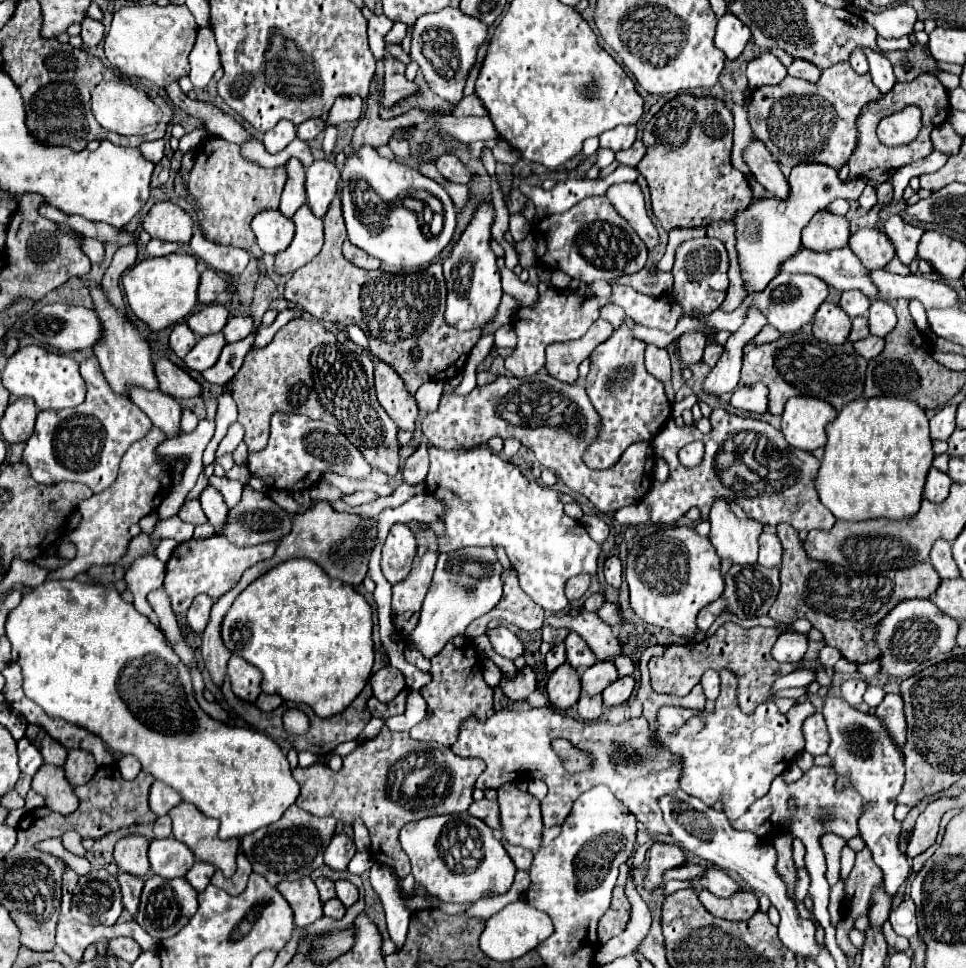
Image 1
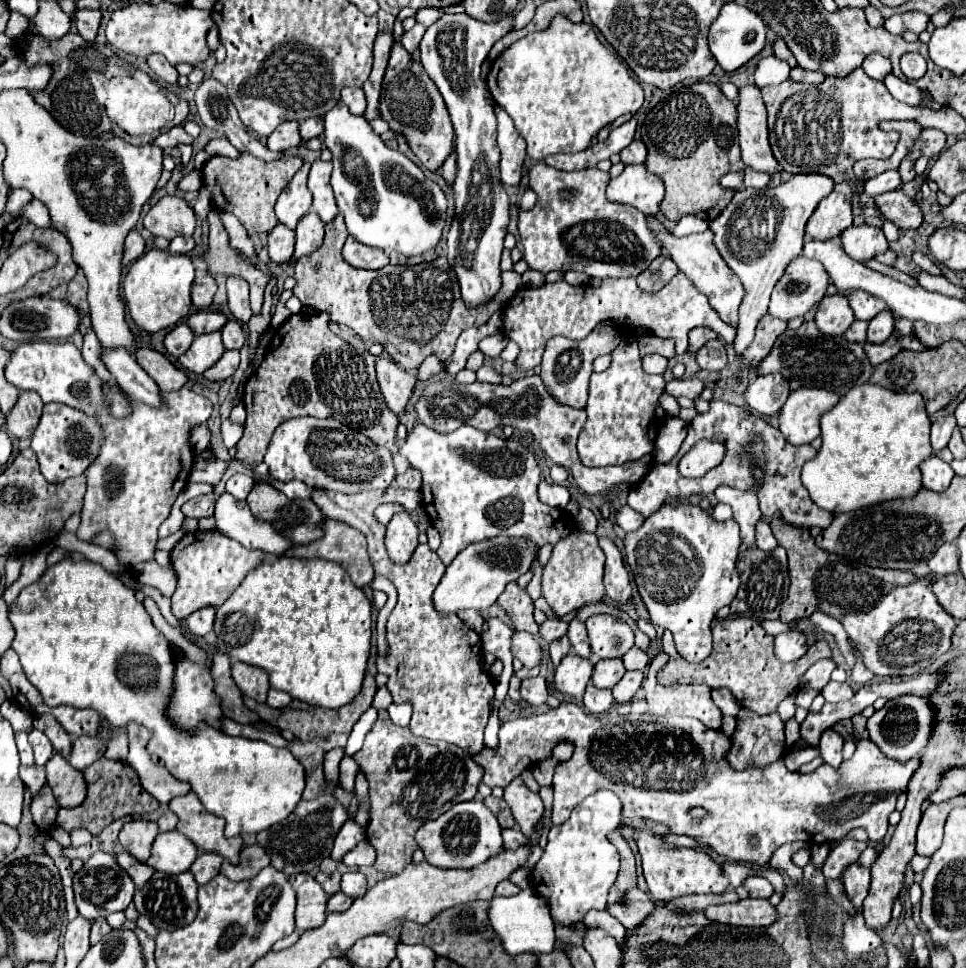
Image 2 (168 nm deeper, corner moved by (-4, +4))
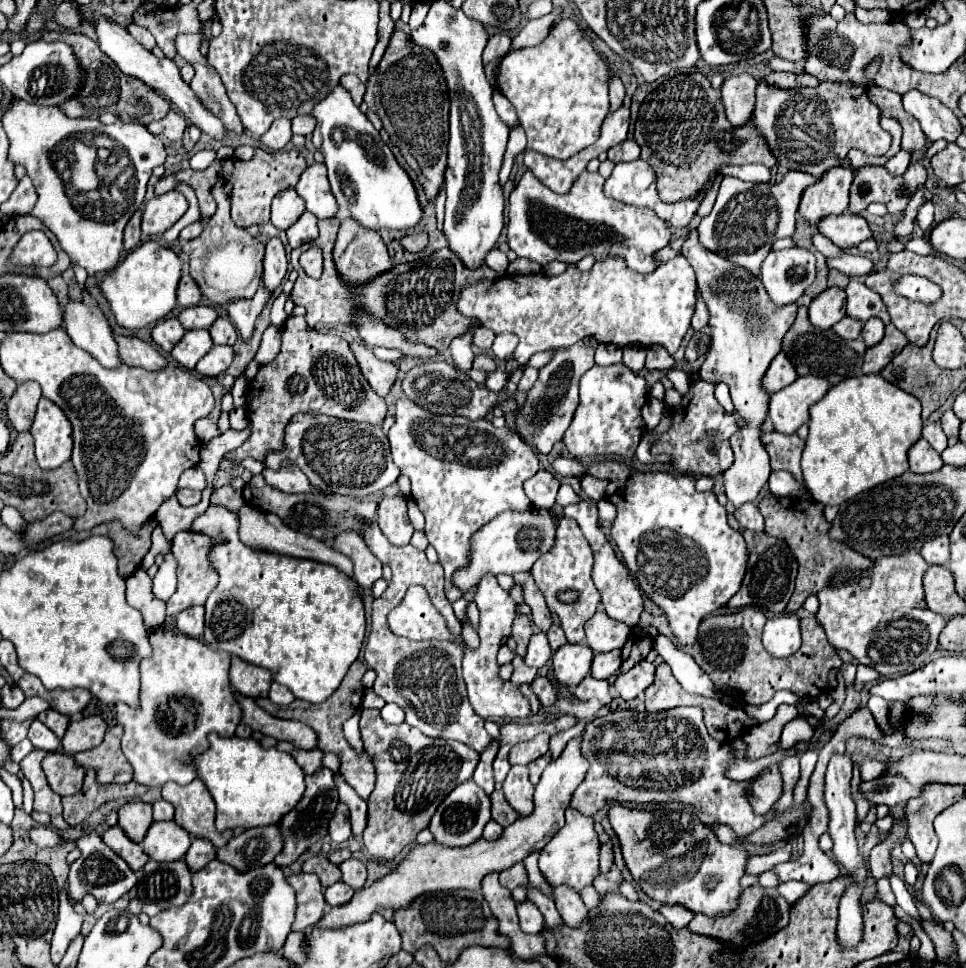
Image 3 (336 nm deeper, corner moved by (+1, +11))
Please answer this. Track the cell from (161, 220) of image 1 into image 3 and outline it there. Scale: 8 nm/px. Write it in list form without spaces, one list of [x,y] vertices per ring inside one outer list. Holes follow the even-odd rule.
[[[166,192],[146,202],[142,216],[142,232],[160,236],[172,228],[188,210],[188,200],[180,192]]]

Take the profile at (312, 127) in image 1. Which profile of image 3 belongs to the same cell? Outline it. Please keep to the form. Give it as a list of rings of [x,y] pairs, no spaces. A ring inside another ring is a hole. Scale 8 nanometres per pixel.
[[[306,114],[306,116],[296,116],[294,120],[292,120],[292,132],[294,134],[302,134],[302,136],[310,136],[312,134],[312,130],[314,130],[314,120],[312,120],[312,116],[310,114]]]

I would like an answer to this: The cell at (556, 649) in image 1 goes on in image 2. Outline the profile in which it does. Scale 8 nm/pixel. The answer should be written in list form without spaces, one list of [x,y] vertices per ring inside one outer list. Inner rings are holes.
[[[561,637],[561,639],[553,641],[553,643],[549,645],[549,653],[551,653],[551,661],[553,661],[553,665],[557,667],[559,661],[561,661],[565,655],[569,655],[569,651],[571,651],[571,643],[569,643],[567,637]]]

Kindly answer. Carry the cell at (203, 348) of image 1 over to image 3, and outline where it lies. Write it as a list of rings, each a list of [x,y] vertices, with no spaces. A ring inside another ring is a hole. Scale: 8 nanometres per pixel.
[[[192,330],[182,336],[182,340],[172,348],[170,354],[178,364],[182,364],[188,370],[194,370],[196,362],[204,354],[208,354],[210,348],[212,348],[210,332],[208,330]]]

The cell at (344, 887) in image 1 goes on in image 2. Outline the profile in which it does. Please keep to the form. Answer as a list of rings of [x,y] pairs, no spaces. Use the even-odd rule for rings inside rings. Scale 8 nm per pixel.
[[[345,873],[341,879],[341,891],[353,899],[363,897],[367,891],[367,881],[363,873]]]

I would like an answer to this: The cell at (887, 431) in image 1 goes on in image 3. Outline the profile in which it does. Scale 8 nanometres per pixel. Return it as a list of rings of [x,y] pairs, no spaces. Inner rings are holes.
[[[862,374],[830,388],[828,394],[810,408],[808,426],[810,432],[802,450],[802,474],[812,500],[824,506],[840,506],[860,492],[904,474],[908,460],[914,474],[936,472],[944,464],[940,454],[920,438],[920,400],[896,384],[886,382],[880,374]]]

